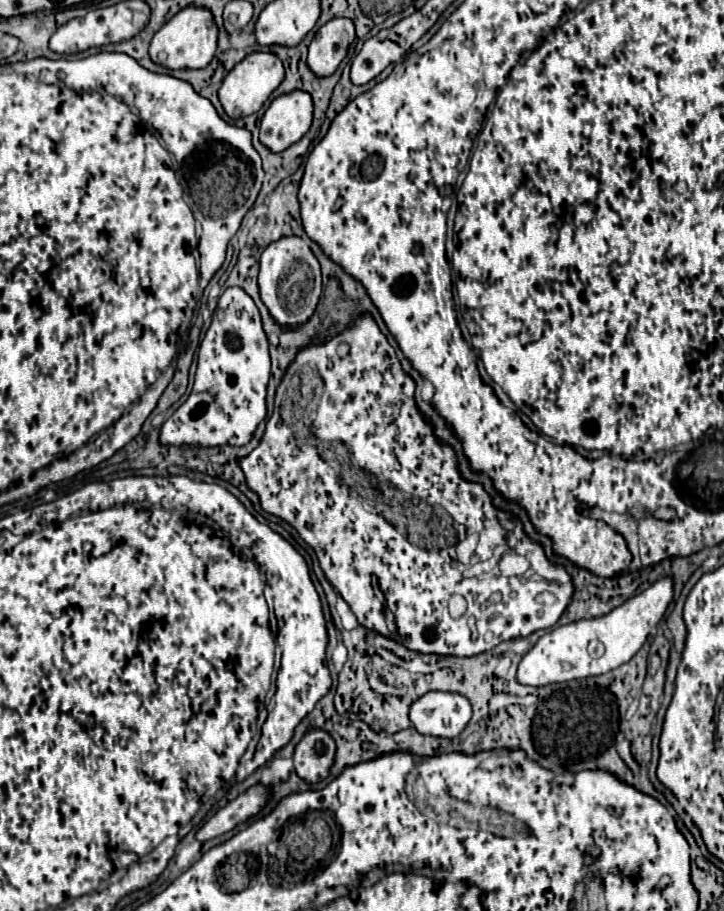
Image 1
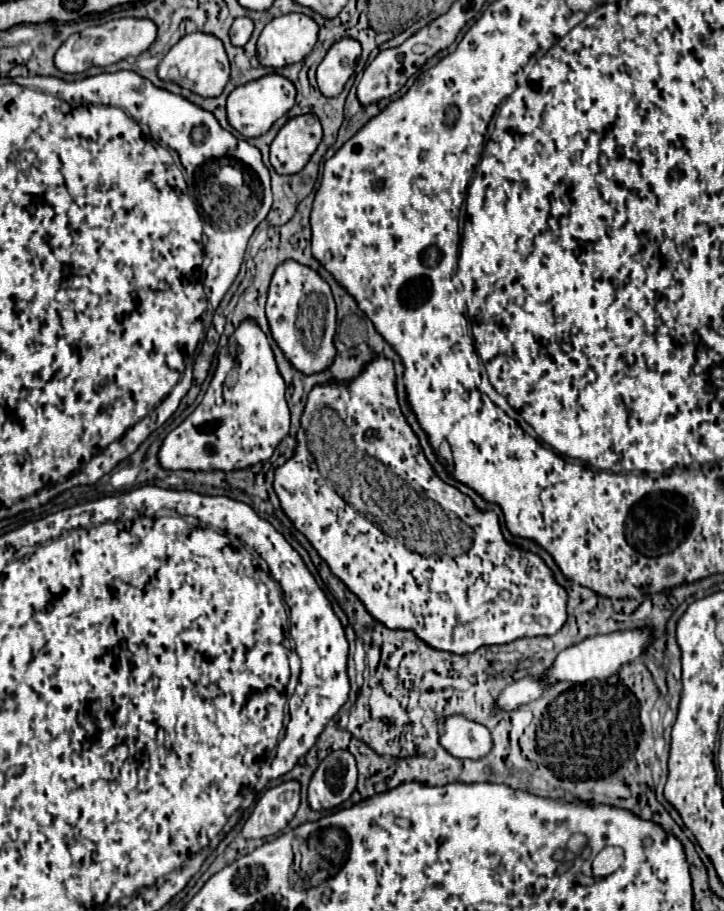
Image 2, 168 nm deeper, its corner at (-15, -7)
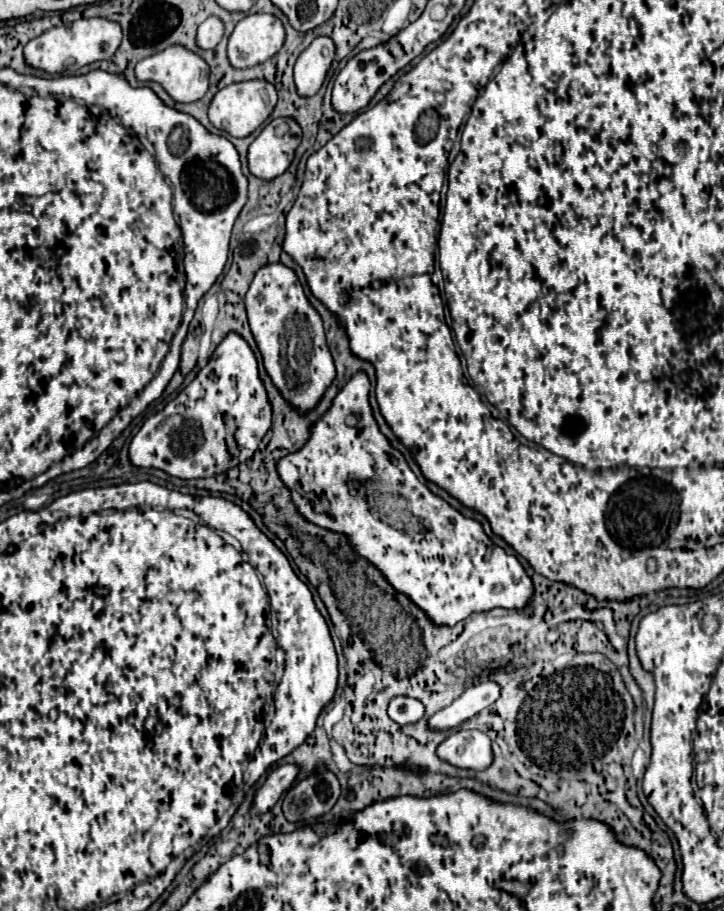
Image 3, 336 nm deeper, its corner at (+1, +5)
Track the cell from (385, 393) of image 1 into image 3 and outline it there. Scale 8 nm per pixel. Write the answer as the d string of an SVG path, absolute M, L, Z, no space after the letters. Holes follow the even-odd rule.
M358 372L334 396L324 416L312 424L306 444L278 460L278 476L290 490L296 510L312 524L348 536L356 556L364 558L396 592L404 594L414 606L424 610L434 626L456 626L474 612L488 612L494 608L524 610L530 606L534 584L522 564L512 560L504 548L496 546L484 534L480 522L464 518L416 478L404 456L388 446L388 438L380 432L374 420L368 394L370 380L366 372Z

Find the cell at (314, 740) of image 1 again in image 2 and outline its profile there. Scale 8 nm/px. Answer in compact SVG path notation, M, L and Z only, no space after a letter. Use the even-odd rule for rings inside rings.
M336 750L324 758L308 786L308 804L312 810L334 810L342 806L356 790L356 762L346 750Z

